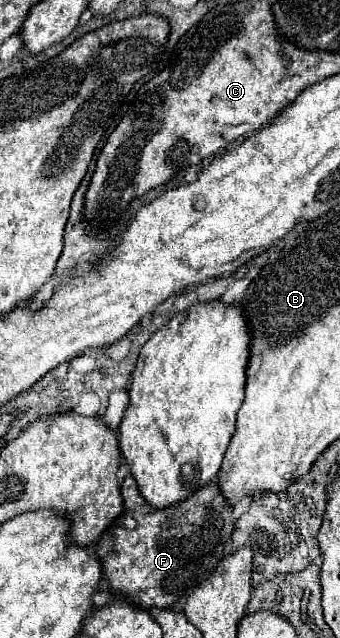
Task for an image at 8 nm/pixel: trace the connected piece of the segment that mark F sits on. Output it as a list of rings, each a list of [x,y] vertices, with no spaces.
[[[131,475],[123,479],[121,495],[125,501],[123,513],[115,519],[115,523],[107,529],[107,533],[103,533],[103,537],[95,545],[95,551],[103,565],[103,575],[115,593],[125,595],[137,607],[169,607],[181,595],[189,595],[197,585],[201,585],[221,561],[223,549],[231,541],[231,533],[235,529],[235,519],[231,517],[233,507],[227,503],[227,499],[223,499],[217,483],[205,485],[199,489],[197,495],[165,509],[153,509],[141,497],[137,483]]]

